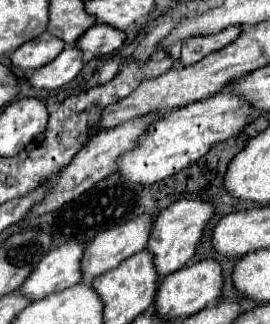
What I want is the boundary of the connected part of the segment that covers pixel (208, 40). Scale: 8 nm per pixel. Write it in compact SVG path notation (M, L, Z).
M234 25L234 27L228 27L220 33L214 33L210 37L192 37L182 45L182 55L180 55L178 61L184 67L192 65L192 63L198 63L202 57L230 45L238 35L240 35L240 27Z

